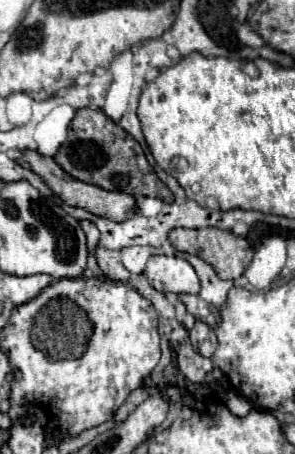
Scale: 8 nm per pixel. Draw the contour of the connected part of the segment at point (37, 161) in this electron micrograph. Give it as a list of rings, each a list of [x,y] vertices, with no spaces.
[[[23,151],[21,157],[17,159],[23,167],[29,165],[29,169],[33,173],[37,173],[45,185],[53,191],[55,197],[59,197],[61,201],[65,201],[67,205],[73,205],[73,207],[81,207],[81,209],[87,209],[91,211],[93,215],[99,215],[99,217],[107,217],[111,221],[125,221],[127,217],[133,217],[133,205],[135,205],[135,199],[127,193],[113,193],[113,191],[105,191],[97,185],[89,185],[89,183],[83,183],[83,181],[77,181],[73,179],[71,175],[67,175],[59,165],[55,165],[55,159],[53,157],[43,157],[39,155],[37,151]]]

